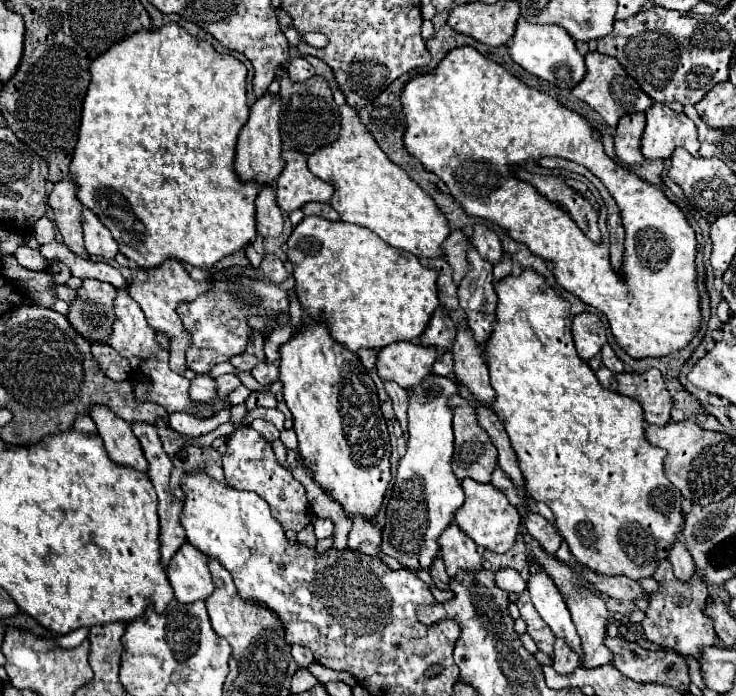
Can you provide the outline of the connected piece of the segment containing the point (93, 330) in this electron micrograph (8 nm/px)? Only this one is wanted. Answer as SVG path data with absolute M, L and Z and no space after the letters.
M86 279L78 289L78 299L70 305L68 321L72 327L90 341L104 341L112 331L112 293L114 285Z

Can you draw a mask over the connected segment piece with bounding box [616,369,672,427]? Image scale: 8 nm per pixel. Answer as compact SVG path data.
M648 369L646 373L618 373L618 393L636 399L644 407L644 421L652 425L666 425L670 421L672 399L662 381L658 369Z

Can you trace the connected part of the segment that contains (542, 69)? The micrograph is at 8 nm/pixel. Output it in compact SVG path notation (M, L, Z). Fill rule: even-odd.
M518 19L516 23L516 31L512 37L512 43L508 47L510 57L528 73L550 81L552 85L560 87L560 89L572 89L576 83L580 83L580 79L586 73L586 65L584 65L584 57L576 51L572 37L568 37L568 33L564 33L564 29L560 29L558 25L538 25L538 23L528 23L526 19Z

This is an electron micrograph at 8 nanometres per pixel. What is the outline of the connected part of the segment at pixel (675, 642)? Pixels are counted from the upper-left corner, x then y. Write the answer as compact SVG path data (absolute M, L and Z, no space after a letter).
M666 559L660 561L652 579L656 579L660 583L660 587L658 587L658 591L654 591L650 595L650 605L648 605L646 617L642 621L646 639L652 643L658 643L662 647L674 649L680 655L692 655L694 659L698 659L702 647L712 647L718 643L718 637L712 629L712 619L704 617L704 613L702 613L704 601L708 597L708 587L706 587L704 579L698 573L694 573L688 581L676 579L672 573L672 565Z

